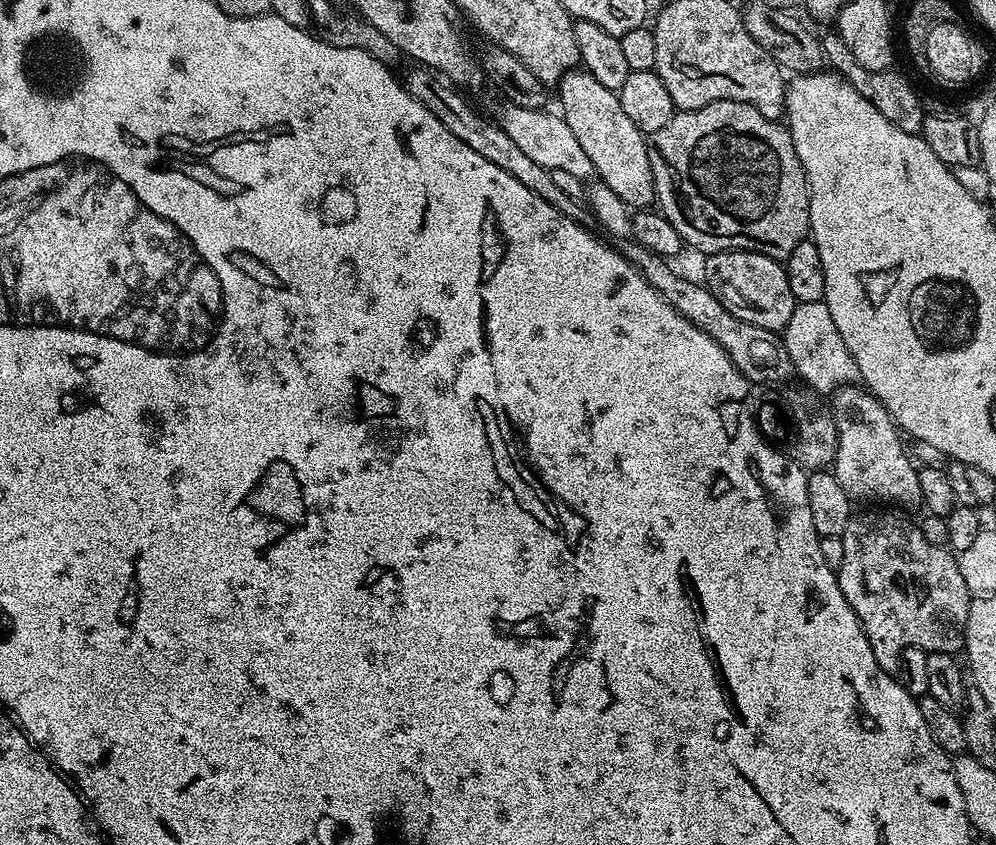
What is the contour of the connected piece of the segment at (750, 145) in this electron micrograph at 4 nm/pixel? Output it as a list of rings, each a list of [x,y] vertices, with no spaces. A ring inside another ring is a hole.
[[[733,100],[710,102],[710,106],[702,106],[698,110],[673,112],[670,122],[666,122],[666,126],[662,126],[662,130],[651,133],[650,144],[648,156],[653,161],[652,170],[656,178],[656,200],[659,211],[663,212],[664,217],[671,222],[674,230],[678,230],[678,234],[689,249],[697,248],[700,254],[729,252],[730,250],[761,252],[770,258],[783,262],[787,260],[790,250],[794,250],[794,246],[798,246],[798,242],[802,242],[809,235],[808,178],[804,175],[804,167],[798,158],[798,150],[794,150],[792,136],[780,120],[771,120],[758,114],[758,110],[754,110],[754,106],[746,102],[734,102]]]

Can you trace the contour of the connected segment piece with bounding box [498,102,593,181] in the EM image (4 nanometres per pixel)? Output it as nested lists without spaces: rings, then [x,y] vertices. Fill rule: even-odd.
[[[501,103],[498,123],[506,134],[510,134],[510,139],[526,153],[538,166],[546,166],[549,172],[554,170],[567,170],[569,174],[574,174],[574,178],[587,181],[593,175],[590,158],[586,158],[586,150],[582,150],[578,138],[570,131],[570,126],[566,126],[563,115],[556,116],[544,108],[523,108],[517,104]]]

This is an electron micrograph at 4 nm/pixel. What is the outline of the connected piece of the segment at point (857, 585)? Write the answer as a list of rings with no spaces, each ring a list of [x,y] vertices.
[[[892,510],[872,511],[876,512],[857,511],[850,518],[842,537],[842,566],[838,569],[838,575],[842,594],[854,610],[870,642],[870,650],[874,650],[878,666],[896,674],[903,651],[914,642],[934,639],[936,632],[952,632],[951,647],[963,649],[968,608],[973,597],[962,578],[959,559],[947,547],[930,546],[930,542],[922,538],[919,523],[911,524],[910,521],[895,516],[897,513]]]

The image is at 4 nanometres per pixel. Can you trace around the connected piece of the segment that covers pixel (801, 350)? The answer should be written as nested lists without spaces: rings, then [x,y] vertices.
[[[823,300],[818,302],[797,303],[790,322],[786,322],[782,333],[784,349],[792,363],[795,375],[808,383],[807,387],[817,394],[835,394],[840,388],[855,385],[860,380],[860,371],[834,326],[834,317]]]

